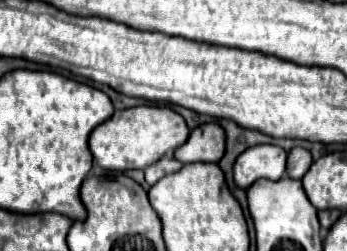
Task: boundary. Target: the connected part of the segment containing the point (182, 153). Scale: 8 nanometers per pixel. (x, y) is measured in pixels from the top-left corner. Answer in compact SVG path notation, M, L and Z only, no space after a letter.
M203 124L197 126L189 140L175 150L175 158L181 164L209 162L217 164L225 154L225 132L219 124Z

